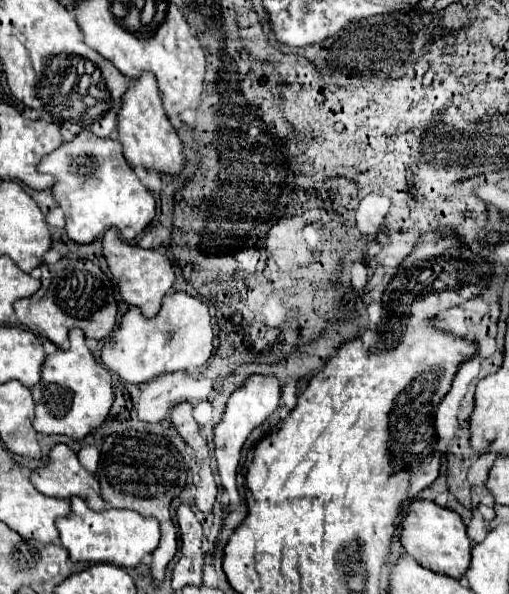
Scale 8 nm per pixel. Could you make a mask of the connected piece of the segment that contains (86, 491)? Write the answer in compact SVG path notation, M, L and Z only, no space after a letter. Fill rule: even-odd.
M57 444L53 450L51 450L51 456L49 456L49 462L43 466L43 468L37 468L33 470L31 474L31 482L33 486L45 494L45 496L53 496L53 498L61 498L61 500L69 500L71 496L79 496L83 498L89 508L93 510L105 510L105 500L101 498L101 492L99 492L99 482L97 478L85 470L81 466L81 462L77 460L77 454L67 446L67 444Z

